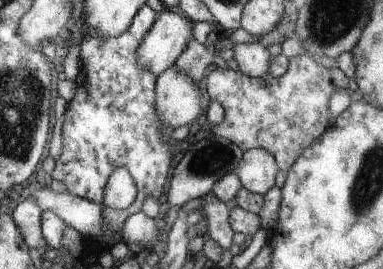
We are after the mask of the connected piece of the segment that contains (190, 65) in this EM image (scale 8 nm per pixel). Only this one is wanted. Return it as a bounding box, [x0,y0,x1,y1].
[173,39,217,87]

